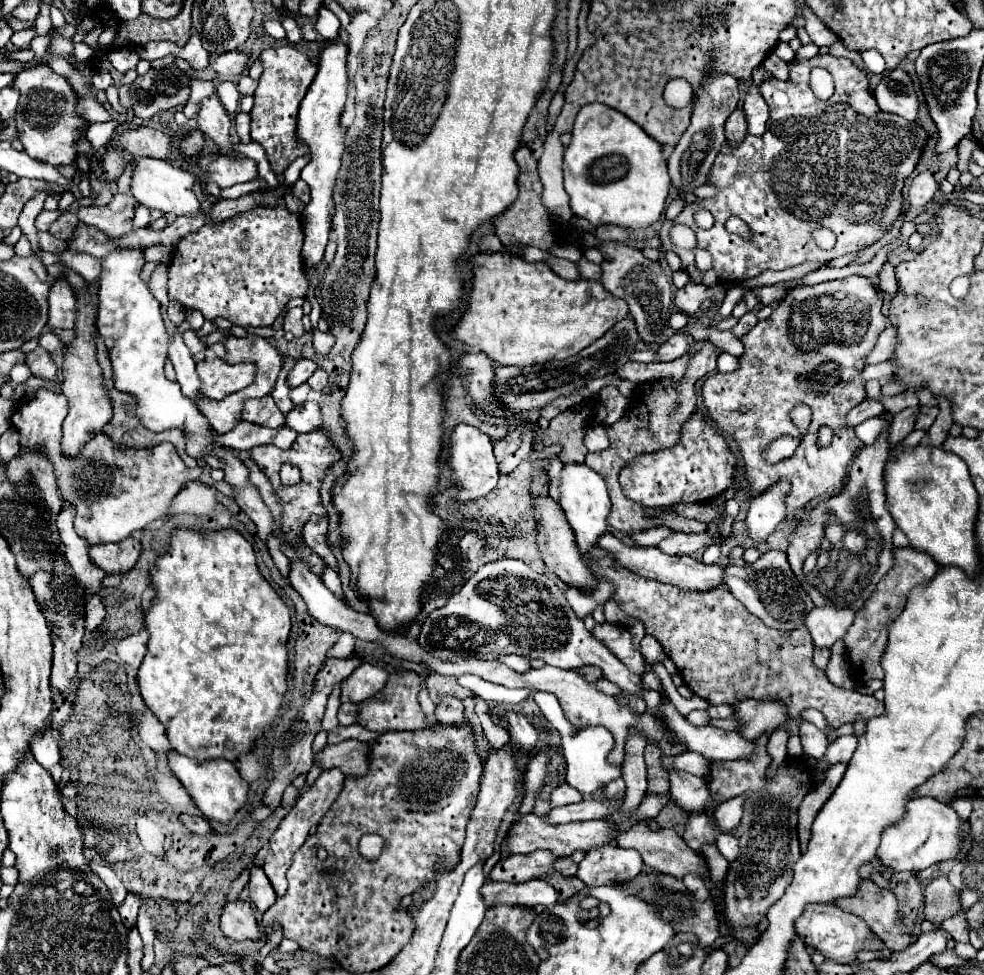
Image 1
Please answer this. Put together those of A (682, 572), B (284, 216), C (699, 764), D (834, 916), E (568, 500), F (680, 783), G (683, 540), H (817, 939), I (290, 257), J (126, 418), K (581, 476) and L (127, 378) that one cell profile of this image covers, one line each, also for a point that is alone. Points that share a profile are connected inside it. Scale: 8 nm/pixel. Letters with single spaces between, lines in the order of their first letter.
A
B I
C
D H
E K
F
G
J
L

